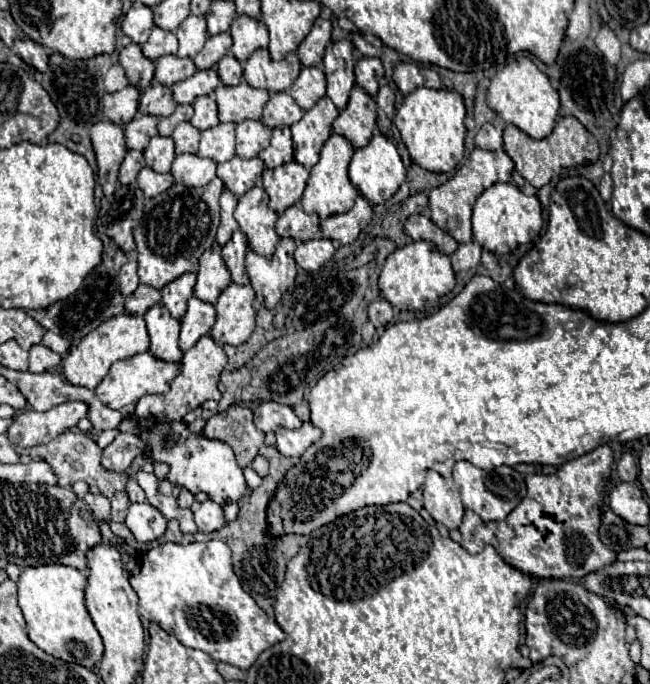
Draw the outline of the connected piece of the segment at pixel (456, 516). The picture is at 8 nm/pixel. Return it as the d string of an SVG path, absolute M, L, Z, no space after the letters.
M435 470L427 472L427 480L423 484L423 504L437 524L447 526L449 530L461 526L465 512L463 502L459 494L447 484L447 480Z

